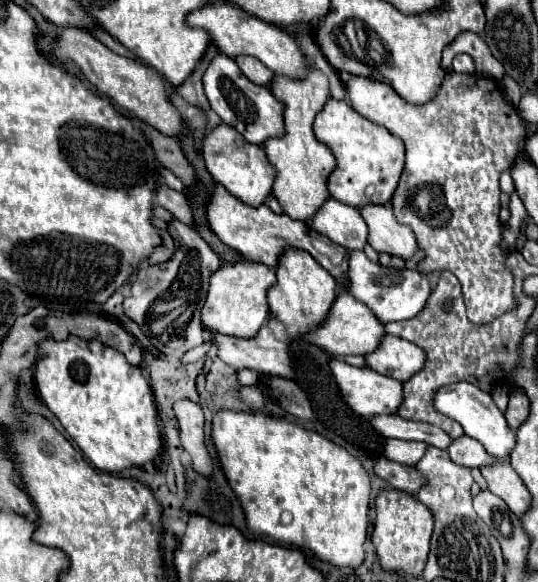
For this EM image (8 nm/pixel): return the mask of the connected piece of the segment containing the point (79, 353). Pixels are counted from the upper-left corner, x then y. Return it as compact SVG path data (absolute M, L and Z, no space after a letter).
M77 335L63 341L43 339L35 361L35 381L41 399L97 469L121 471L129 465L145 465L161 453L153 391L141 369L127 363L121 351L77 339Z

